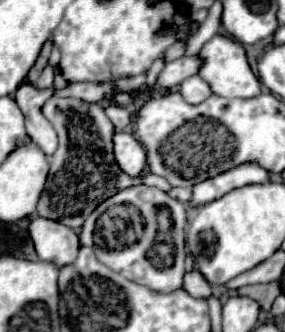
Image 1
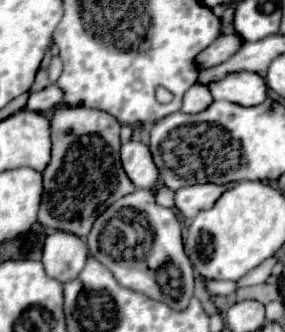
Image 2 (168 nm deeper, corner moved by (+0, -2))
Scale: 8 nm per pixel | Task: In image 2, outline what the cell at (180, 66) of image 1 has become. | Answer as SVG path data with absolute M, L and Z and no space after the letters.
M222 34L214 44L210 44L210 48L198 54L200 70L226 62L234 52L238 52L240 46L242 46L242 38L238 34L228 34L228 36Z

